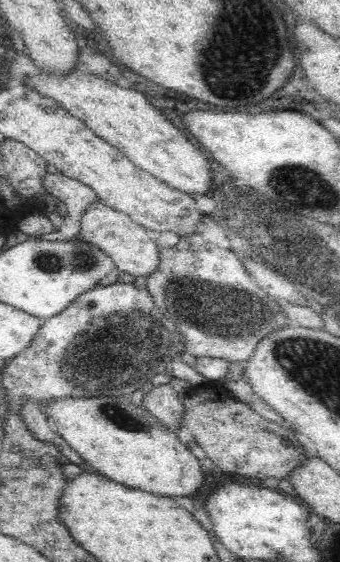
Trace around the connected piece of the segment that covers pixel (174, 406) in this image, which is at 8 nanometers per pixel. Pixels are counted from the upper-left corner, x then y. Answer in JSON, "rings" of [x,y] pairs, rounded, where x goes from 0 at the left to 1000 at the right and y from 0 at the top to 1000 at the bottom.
{"rings":[[[500,681],[453,685],[447,694],[424,703],[418,724],[476,756],[535,762],[541,721],[532,710]]]}

